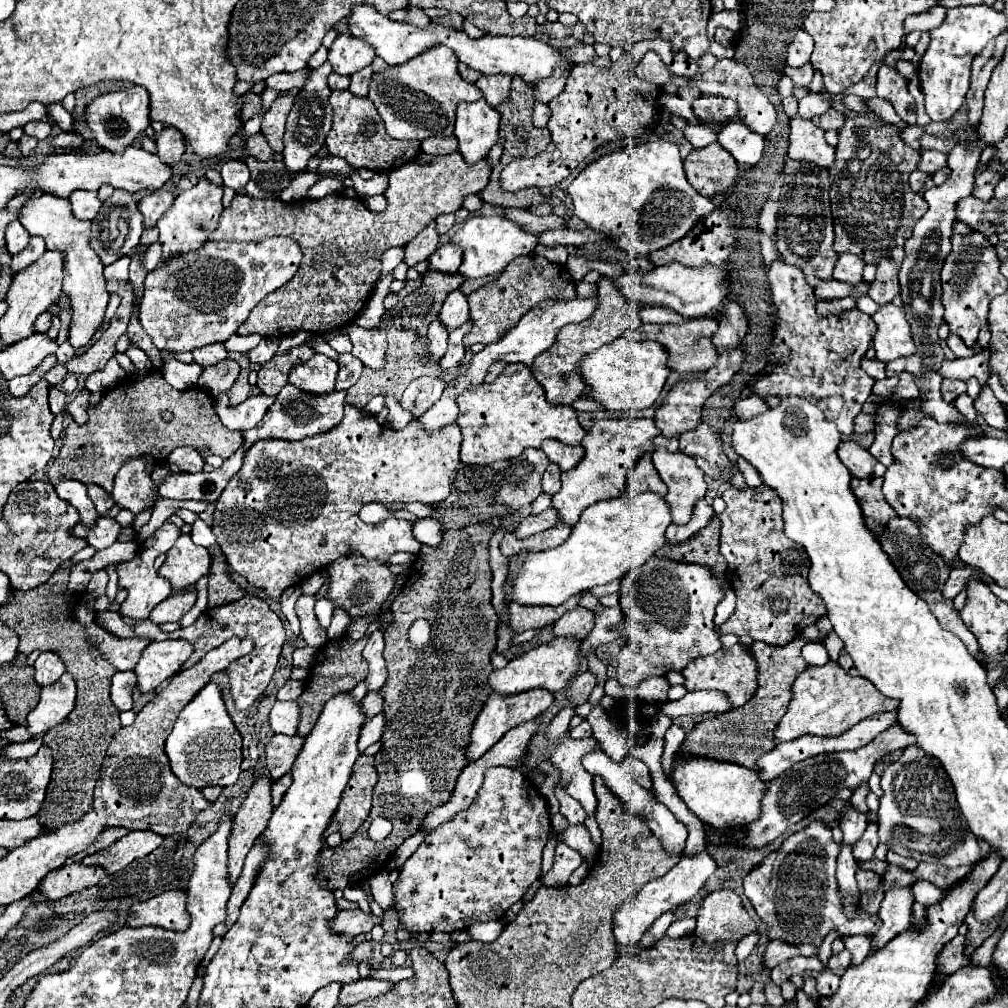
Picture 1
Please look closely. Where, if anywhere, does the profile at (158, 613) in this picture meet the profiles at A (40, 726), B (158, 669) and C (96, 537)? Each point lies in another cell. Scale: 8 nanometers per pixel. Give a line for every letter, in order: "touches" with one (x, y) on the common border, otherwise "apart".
A: apart
B: apart
C: apart

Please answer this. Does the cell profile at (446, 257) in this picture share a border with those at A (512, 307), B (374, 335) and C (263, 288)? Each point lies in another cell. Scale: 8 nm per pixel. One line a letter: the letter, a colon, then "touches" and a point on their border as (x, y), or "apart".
A: apart
B: apart
C: apart

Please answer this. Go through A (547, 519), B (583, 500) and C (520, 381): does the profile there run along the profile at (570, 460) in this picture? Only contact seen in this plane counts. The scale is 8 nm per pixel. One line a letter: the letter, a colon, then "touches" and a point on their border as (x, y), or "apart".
A: apart
B: touches (579, 460)
C: touches (559, 441)

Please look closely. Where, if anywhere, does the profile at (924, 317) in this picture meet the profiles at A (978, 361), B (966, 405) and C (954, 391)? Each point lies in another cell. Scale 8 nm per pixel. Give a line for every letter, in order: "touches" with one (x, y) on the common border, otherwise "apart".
A: touches (939, 370)
B: touches (965, 417)
C: touches (941, 394)

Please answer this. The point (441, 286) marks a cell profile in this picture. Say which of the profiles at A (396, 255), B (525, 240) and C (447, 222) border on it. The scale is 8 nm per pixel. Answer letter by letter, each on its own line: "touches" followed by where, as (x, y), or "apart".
A: apart
B: touches (462, 275)
C: apart

